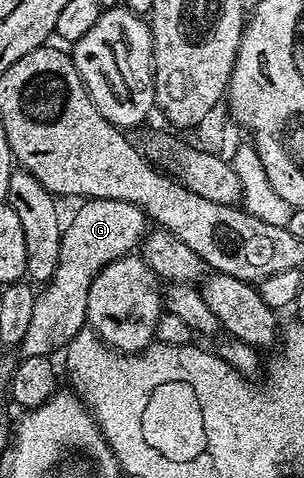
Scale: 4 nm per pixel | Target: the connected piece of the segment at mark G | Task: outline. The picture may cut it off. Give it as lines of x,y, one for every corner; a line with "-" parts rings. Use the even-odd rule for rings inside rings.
89,198
79,203
80,207
72,214
72,219
67,219
60,236
60,251
58,252
58,268
54,268
54,276
43,287
44,290
35,295
34,312
31,313
31,321
27,327
18,350
24,358
49,357
55,350
63,351
78,336
78,332
85,329
88,317
86,316
86,299
90,296
90,284
92,278
106,264
110,264
119,258
129,257
132,250
141,245
150,222
139,206
123,202
122,200
102,200
101,198

